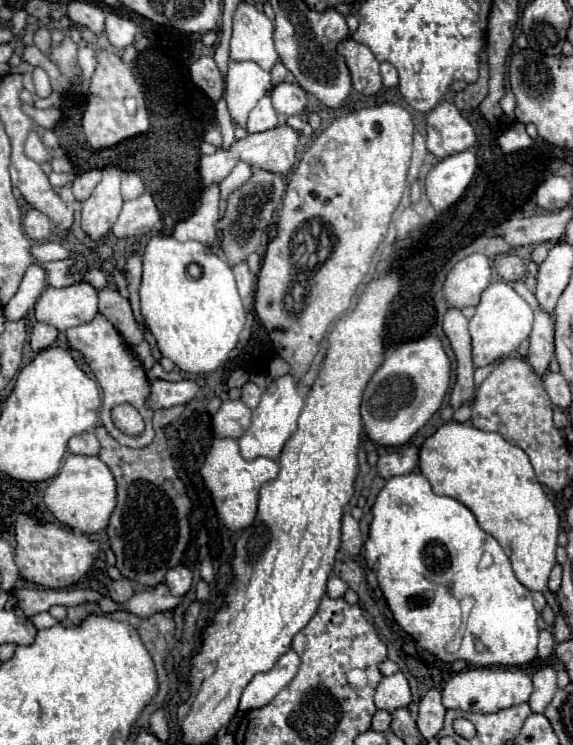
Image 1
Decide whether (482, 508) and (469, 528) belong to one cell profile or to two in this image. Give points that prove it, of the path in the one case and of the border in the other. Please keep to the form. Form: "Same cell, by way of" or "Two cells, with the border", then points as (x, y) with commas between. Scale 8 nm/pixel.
Two cells, with the border (444, 495), (453, 497), (453, 499), (457, 499), (457, 501), (469, 507), (477, 518), (481, 529), (495, 537), (503, 549)

